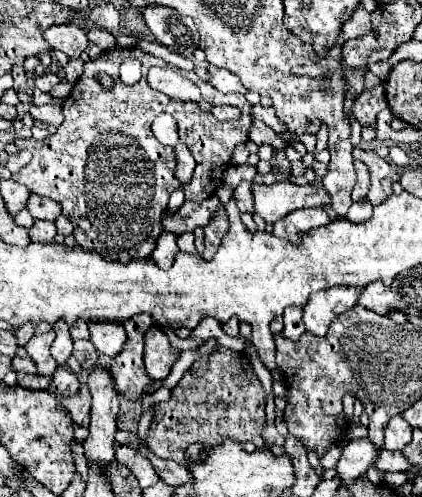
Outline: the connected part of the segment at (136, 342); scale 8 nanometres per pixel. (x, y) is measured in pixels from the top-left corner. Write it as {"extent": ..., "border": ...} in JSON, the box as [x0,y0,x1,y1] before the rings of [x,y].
{"extent":[112,316,152,402],"border":[[[134,316],[132,320],[124,322],[128,332],[128,344],[120,356],[112,358],[112,376],[116,380],[116,388],[120,390],[124,400],[140,402],[150,396],[148,388],[152,386],[150,376],[146,374],[142,352],[144,352],[144,332],[152,326],[150,316]]]}

